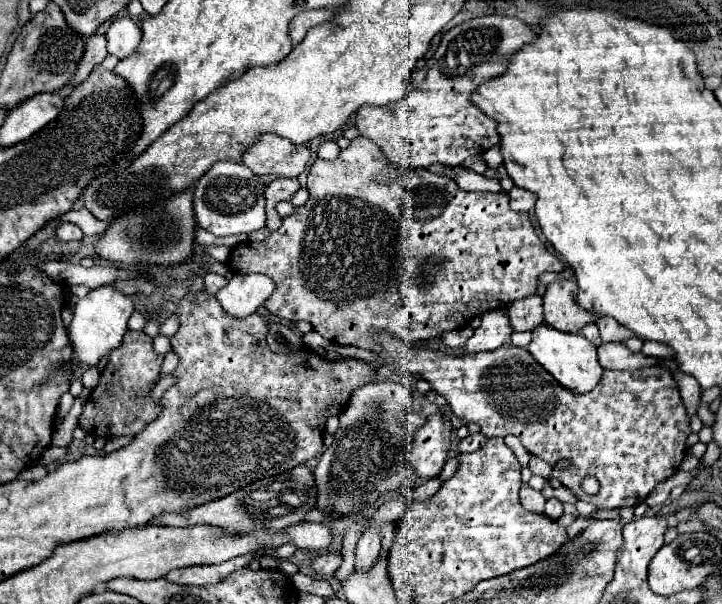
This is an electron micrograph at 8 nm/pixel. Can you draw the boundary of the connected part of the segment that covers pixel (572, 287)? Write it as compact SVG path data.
M559 278L547 286L543 296L543 320L545 324L561 330L561 332L579 332L585 324L595 322L597 316L591 312L583 312L583 308L575 306L577 282Z

